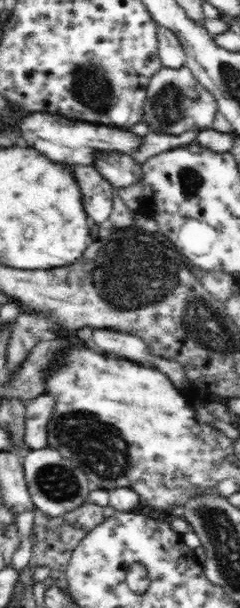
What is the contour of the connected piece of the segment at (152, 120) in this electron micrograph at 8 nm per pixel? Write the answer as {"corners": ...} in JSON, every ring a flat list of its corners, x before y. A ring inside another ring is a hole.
{"corners":[[181,64,179,68,162,66,151,77,143,121,148,123,150,131,177,135,189,130,209,130,213,126,218,110,218,102,213,93,199,82,186,64]]}

